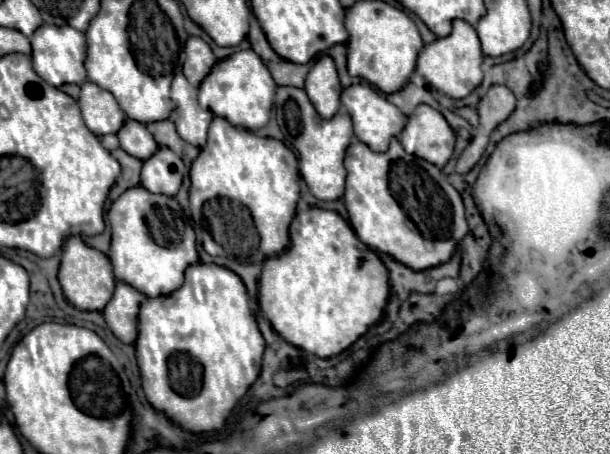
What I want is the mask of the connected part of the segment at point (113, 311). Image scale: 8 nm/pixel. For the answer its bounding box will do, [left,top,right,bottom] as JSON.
[102,282,146,344]

